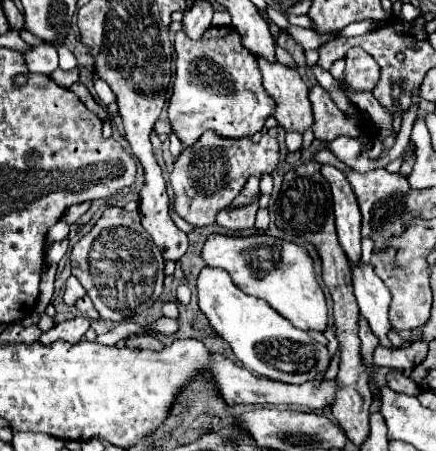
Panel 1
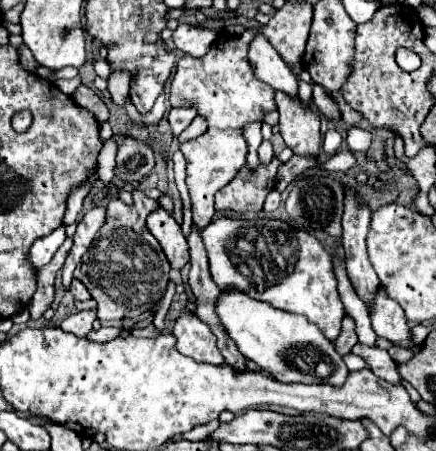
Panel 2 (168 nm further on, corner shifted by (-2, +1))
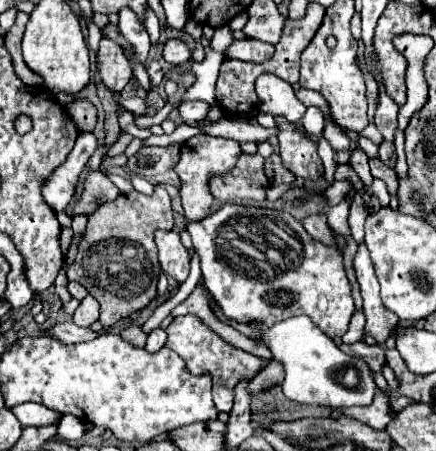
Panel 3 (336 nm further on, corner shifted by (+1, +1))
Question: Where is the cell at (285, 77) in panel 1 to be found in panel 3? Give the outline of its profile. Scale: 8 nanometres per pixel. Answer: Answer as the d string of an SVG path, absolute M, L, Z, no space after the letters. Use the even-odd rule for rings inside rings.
M276 118L276 124L280 128L278 140L282 164L298 178L306 180L322 178L324 166L318 156L318 146L304 134L296 132L296 126L286 122L284 118Z

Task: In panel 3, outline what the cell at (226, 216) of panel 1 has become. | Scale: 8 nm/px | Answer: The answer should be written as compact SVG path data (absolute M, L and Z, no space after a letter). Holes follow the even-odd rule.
M240 154L234 170L218 174L208 182L210 192L220 202L234 202L238 198L264 200L270 180L264 176L264 158L260 154Z

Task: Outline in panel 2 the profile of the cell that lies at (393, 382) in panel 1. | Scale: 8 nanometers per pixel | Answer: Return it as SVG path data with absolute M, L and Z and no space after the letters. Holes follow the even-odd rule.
M355 344L351 352L365 358L365 362L369 364L369 368L373 370L375 376L379 376L379 378L383 378L383 380L387 380L391 384L401 384L397 364L391 360L387 350L371 348L371 346L365 346L365 344Z

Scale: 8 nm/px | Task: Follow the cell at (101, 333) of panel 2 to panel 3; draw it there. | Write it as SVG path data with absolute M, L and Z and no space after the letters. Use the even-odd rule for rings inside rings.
M66 320L62 324L54 324L46 330L46 334L50 334L50 338L64 342L64 344L76 344L76 342L88 342L94 340L98 334L92 332L90 328L80 328L76 326L72 320Z

